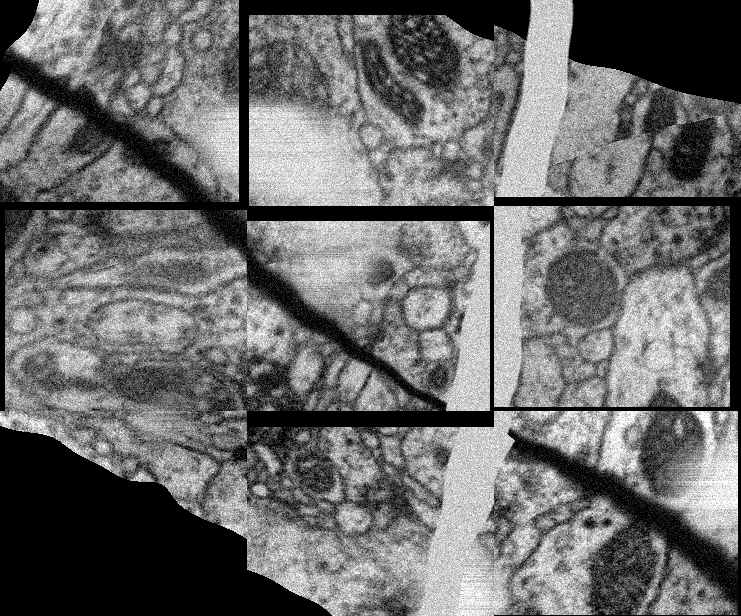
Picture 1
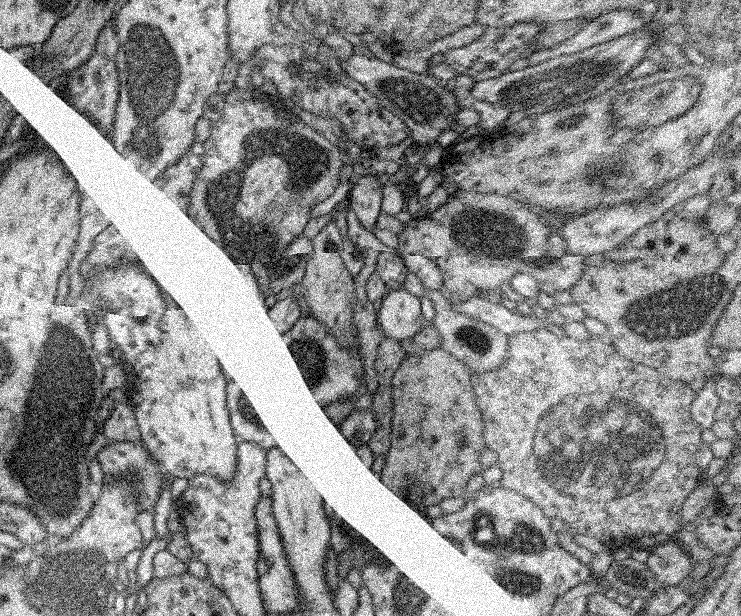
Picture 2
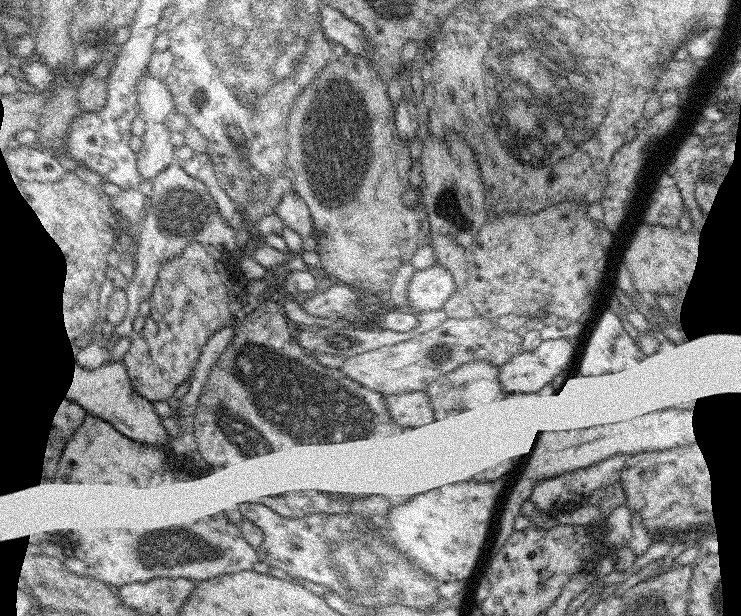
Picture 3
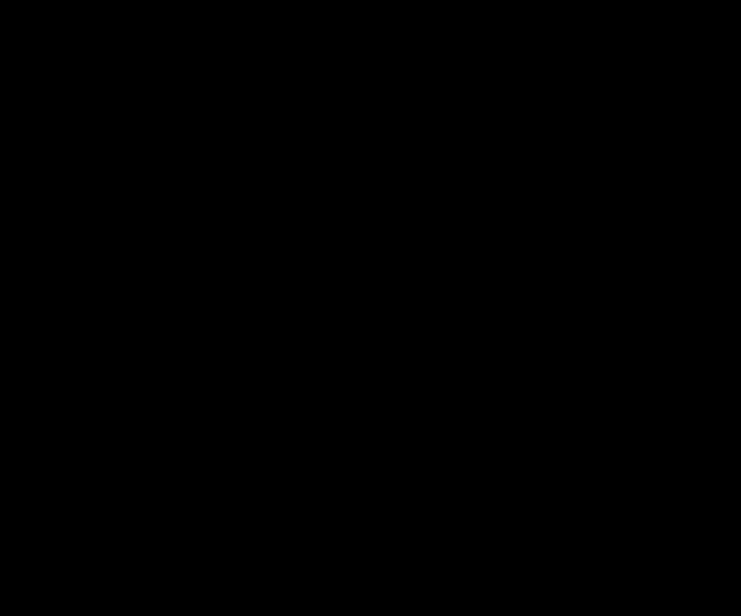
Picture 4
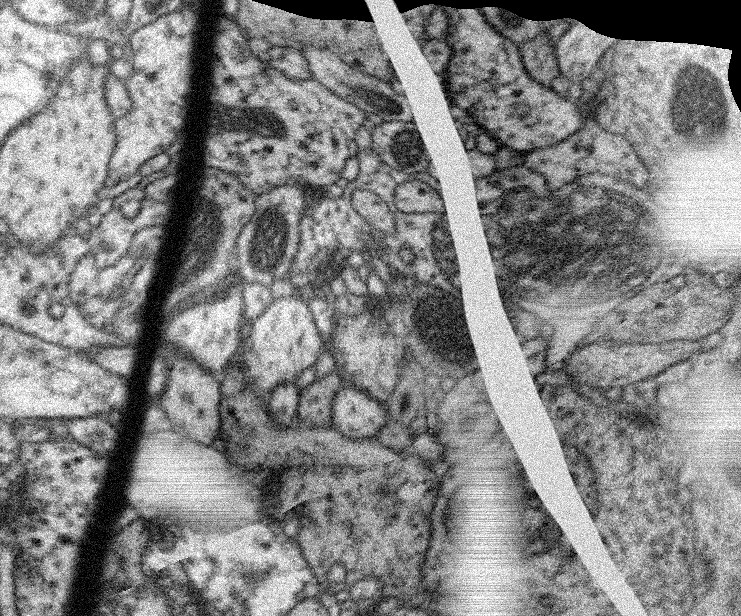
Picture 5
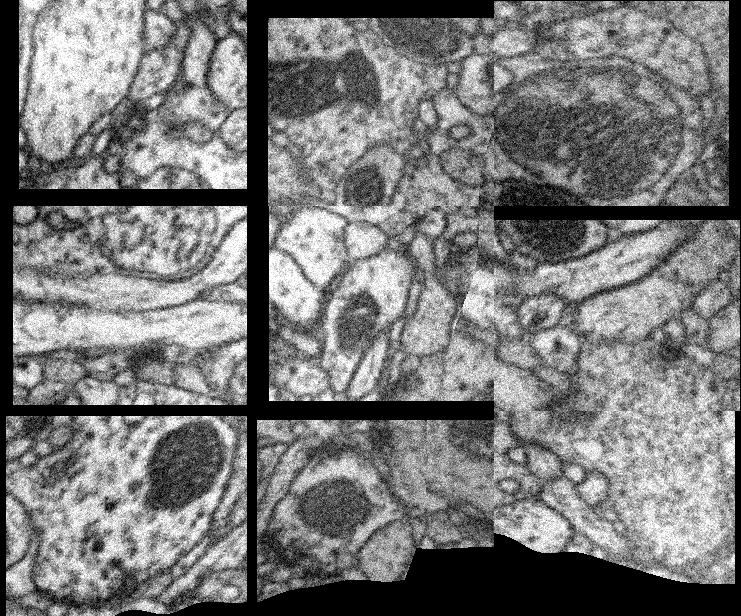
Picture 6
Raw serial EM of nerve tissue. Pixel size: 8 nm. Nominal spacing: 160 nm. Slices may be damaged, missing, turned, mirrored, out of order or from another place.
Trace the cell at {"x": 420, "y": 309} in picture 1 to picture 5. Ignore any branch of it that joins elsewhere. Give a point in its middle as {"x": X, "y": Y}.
{"x": 354, "y": 415}

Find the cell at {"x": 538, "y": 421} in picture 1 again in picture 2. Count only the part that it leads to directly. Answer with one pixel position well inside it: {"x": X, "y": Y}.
{"x": 327, "y": 289}

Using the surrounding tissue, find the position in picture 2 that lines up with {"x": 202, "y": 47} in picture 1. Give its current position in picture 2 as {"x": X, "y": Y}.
{"x": 680, "y": 444}

